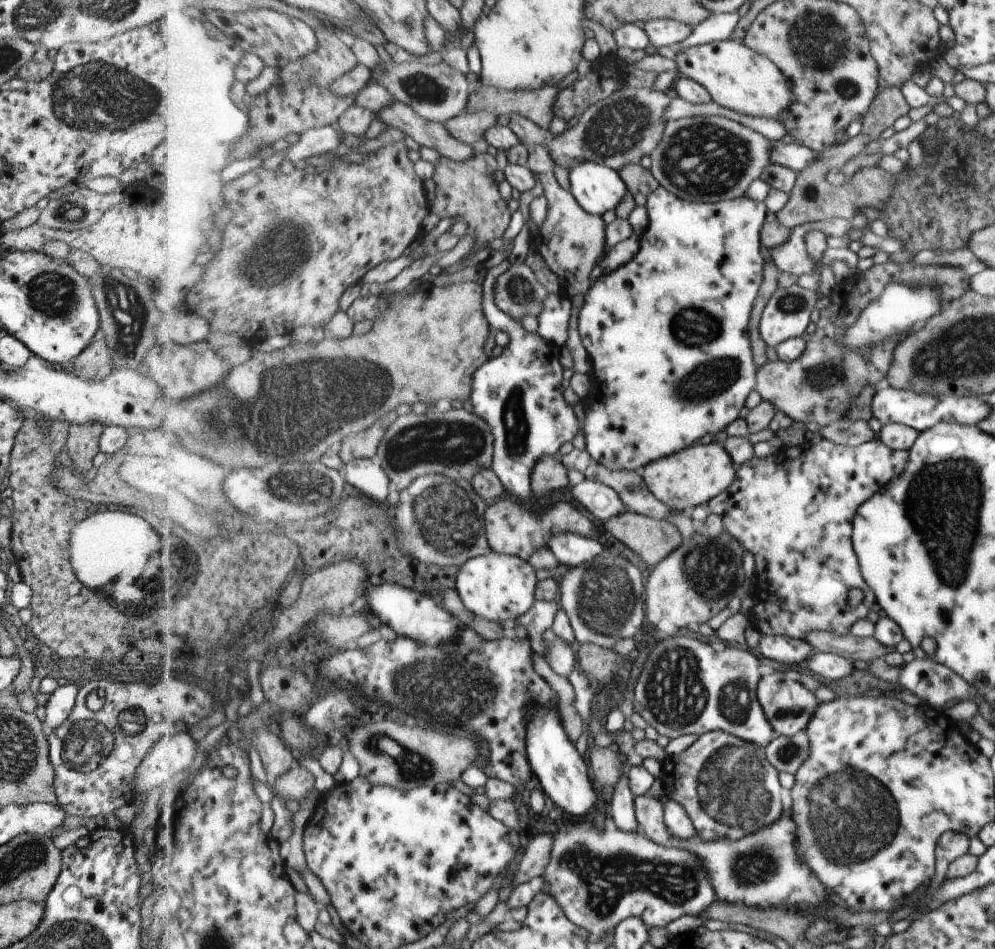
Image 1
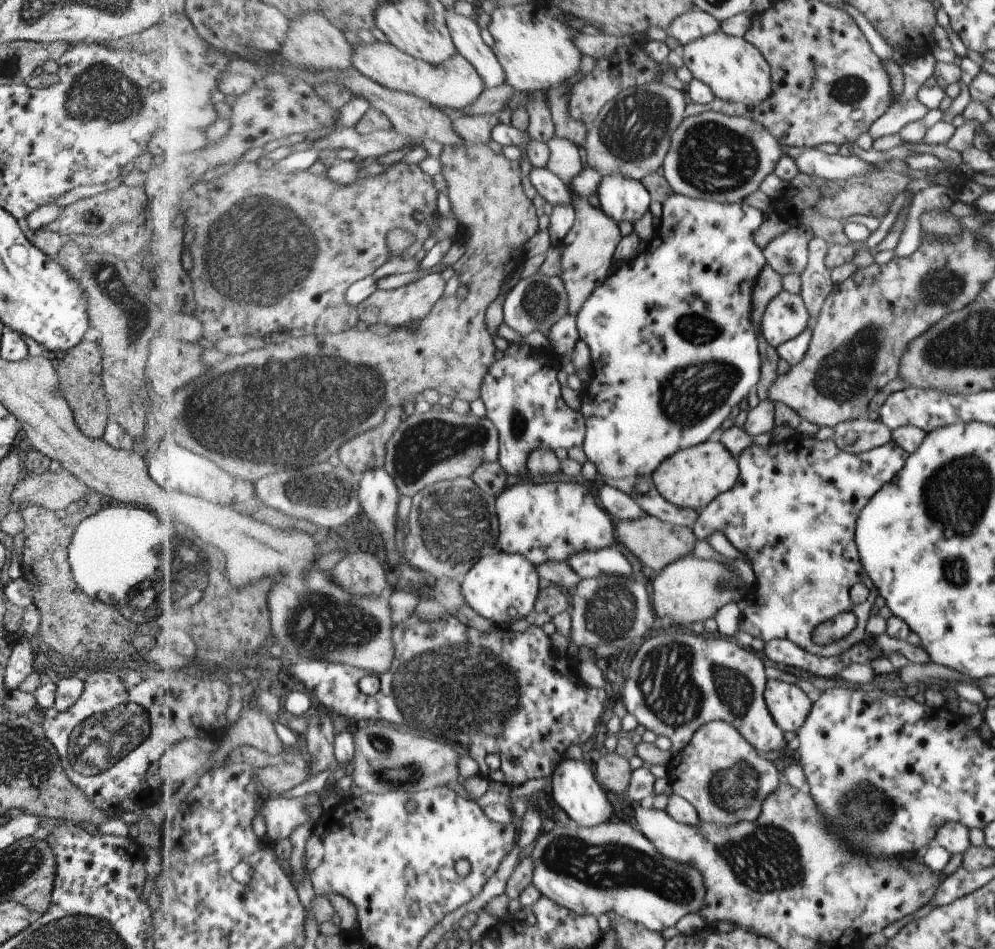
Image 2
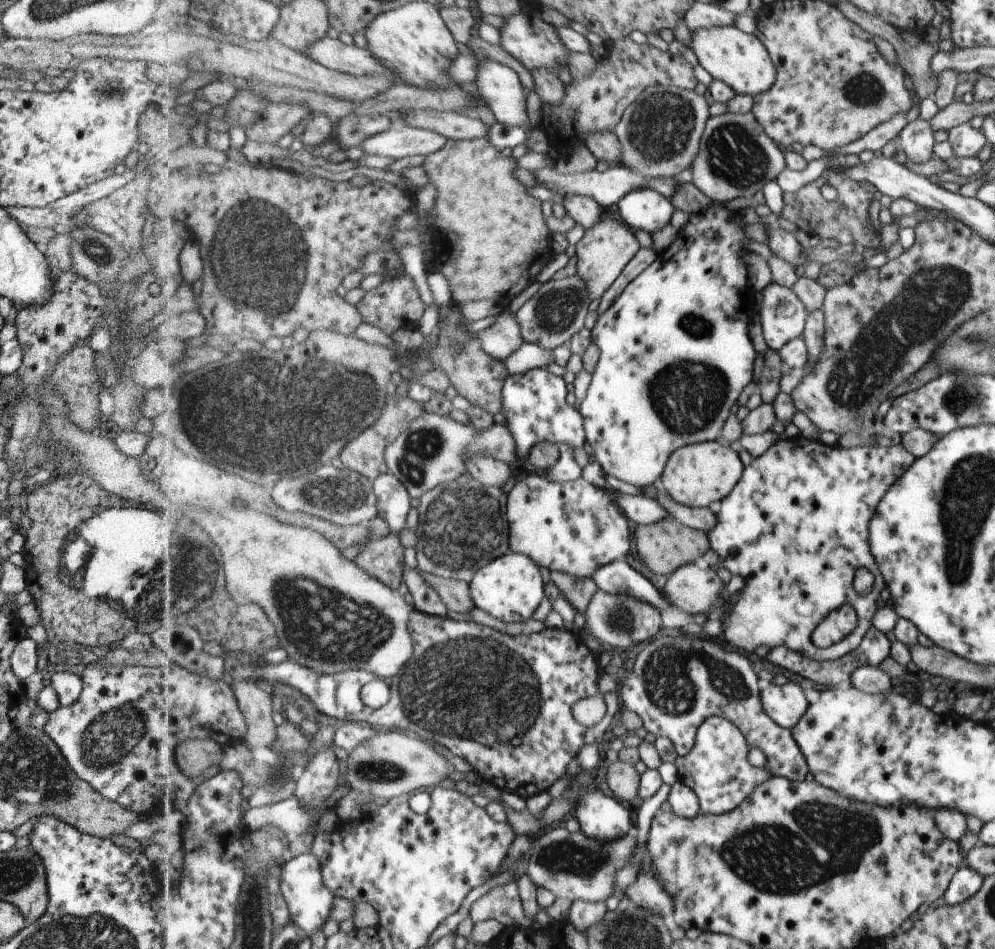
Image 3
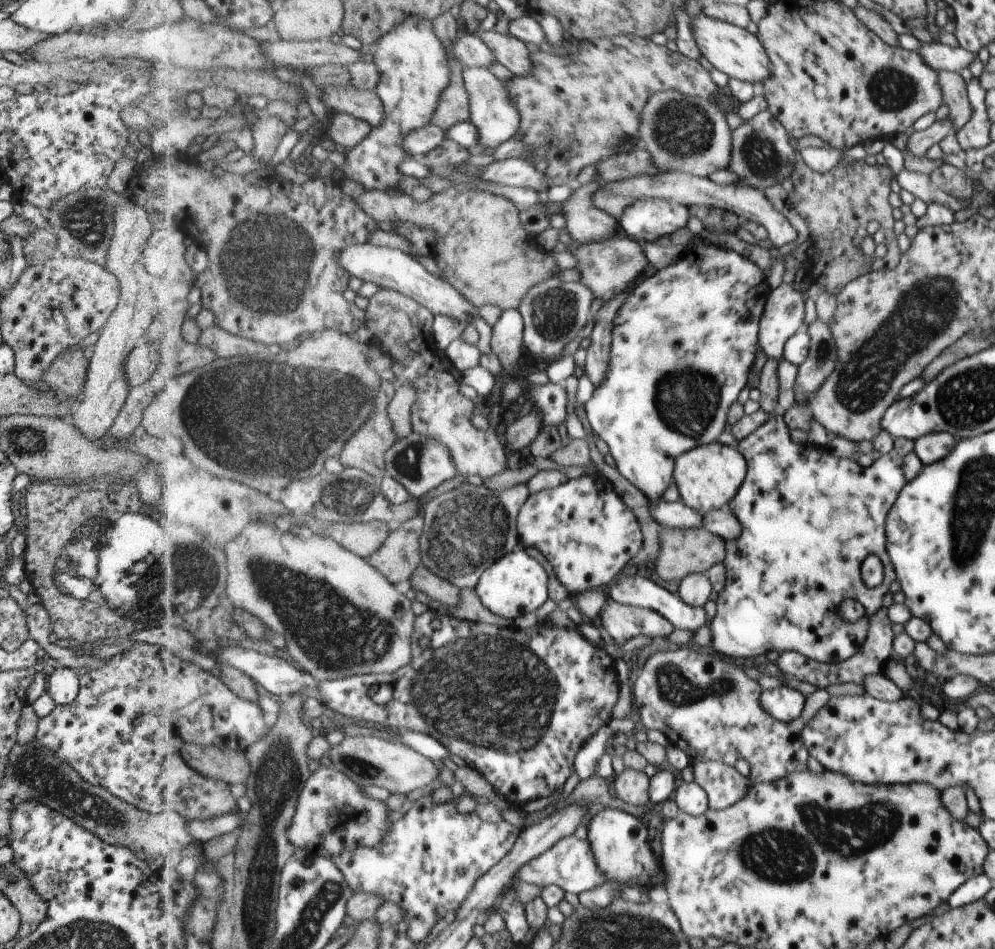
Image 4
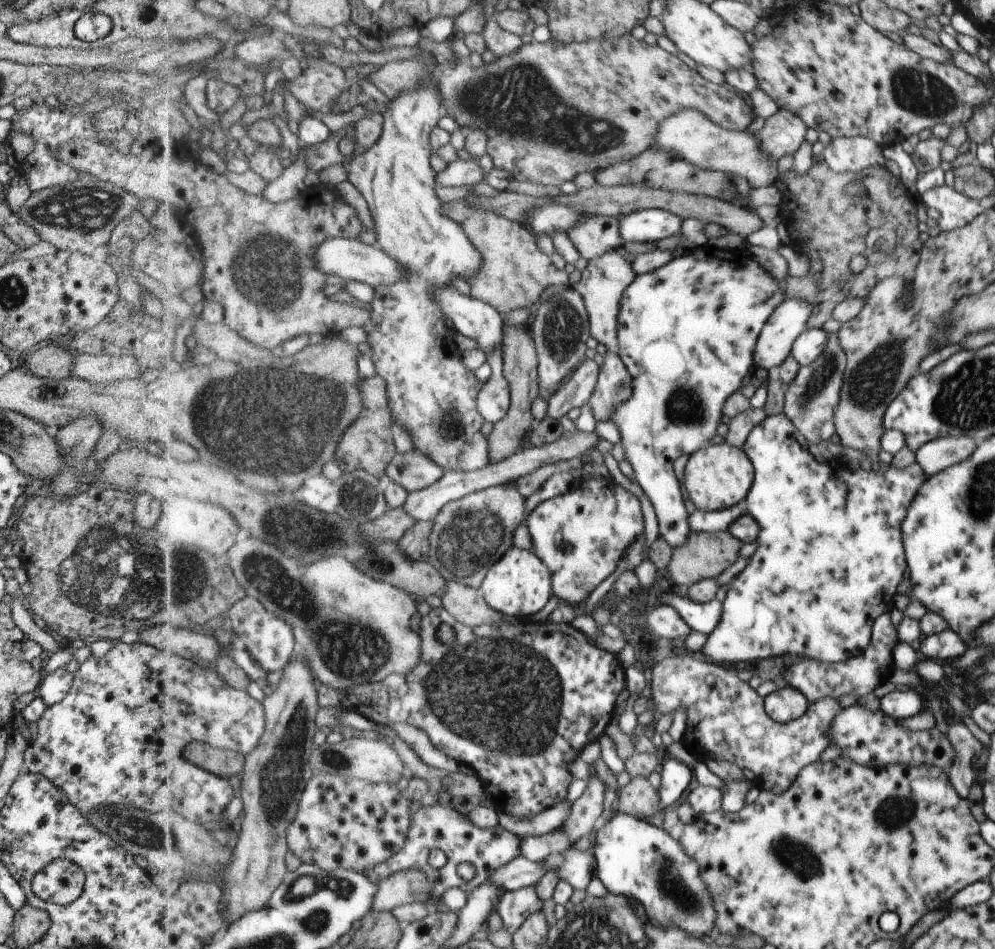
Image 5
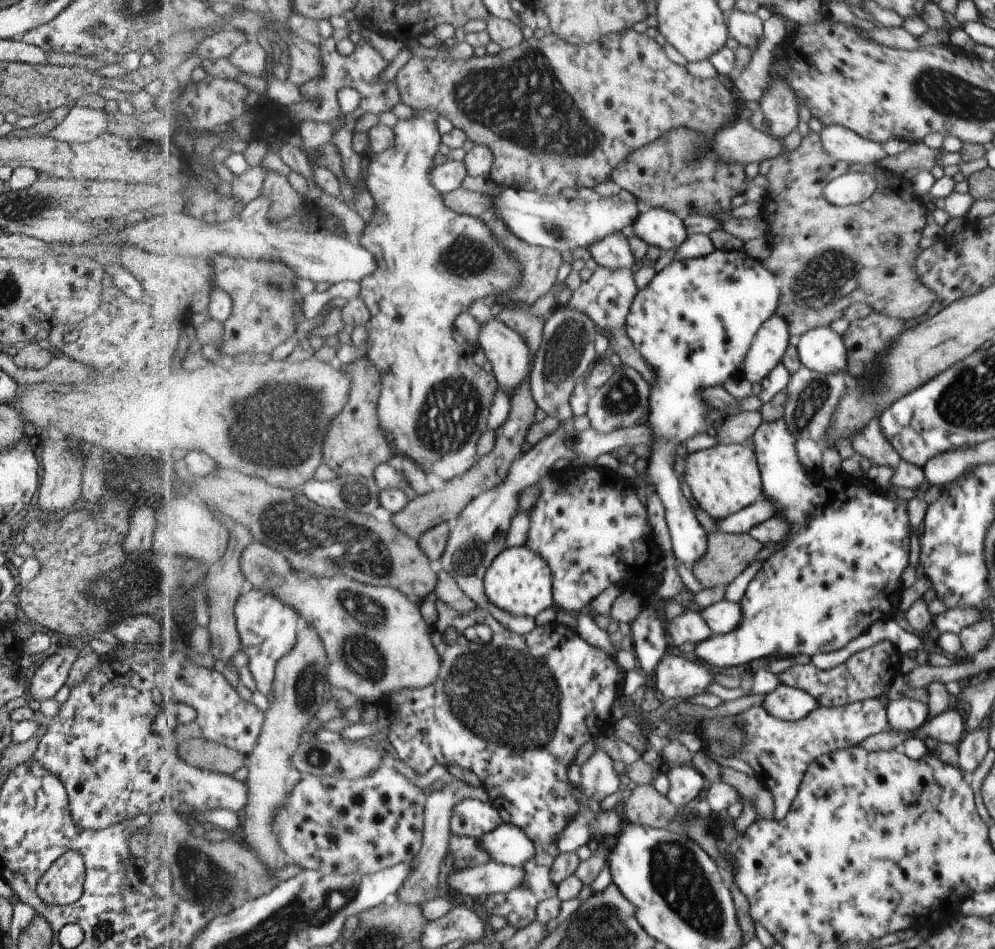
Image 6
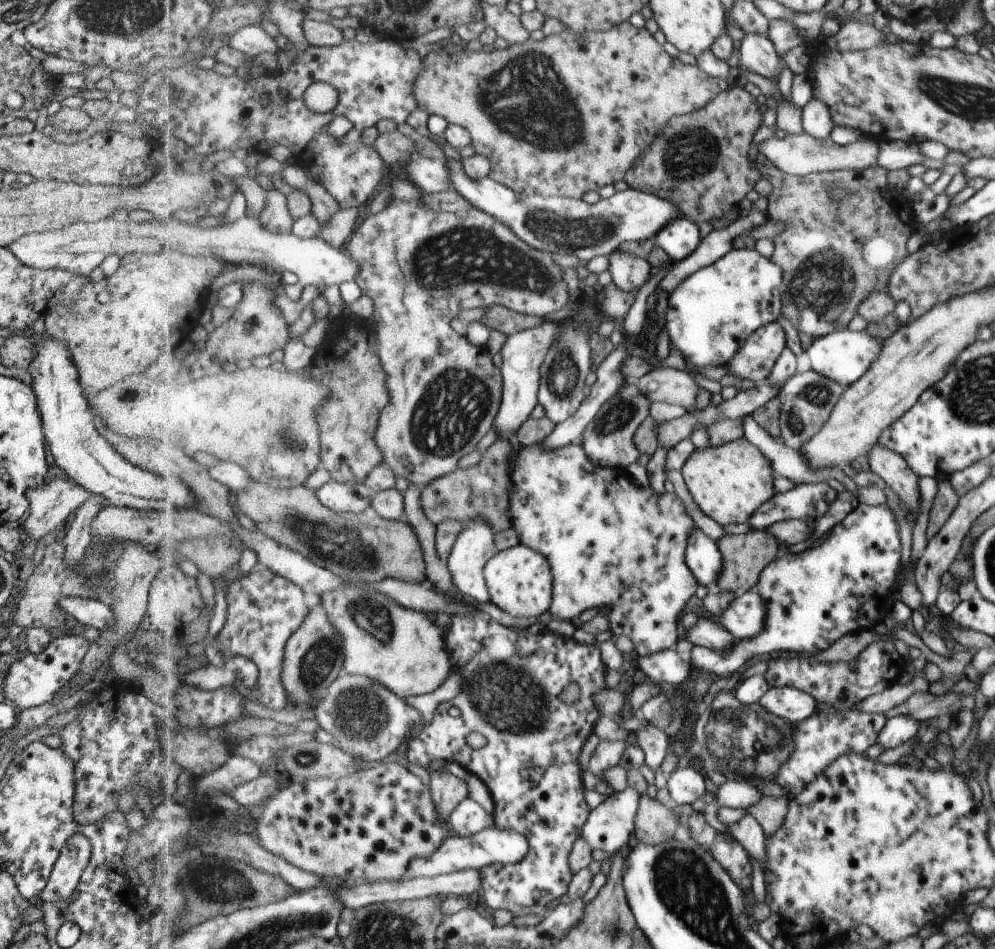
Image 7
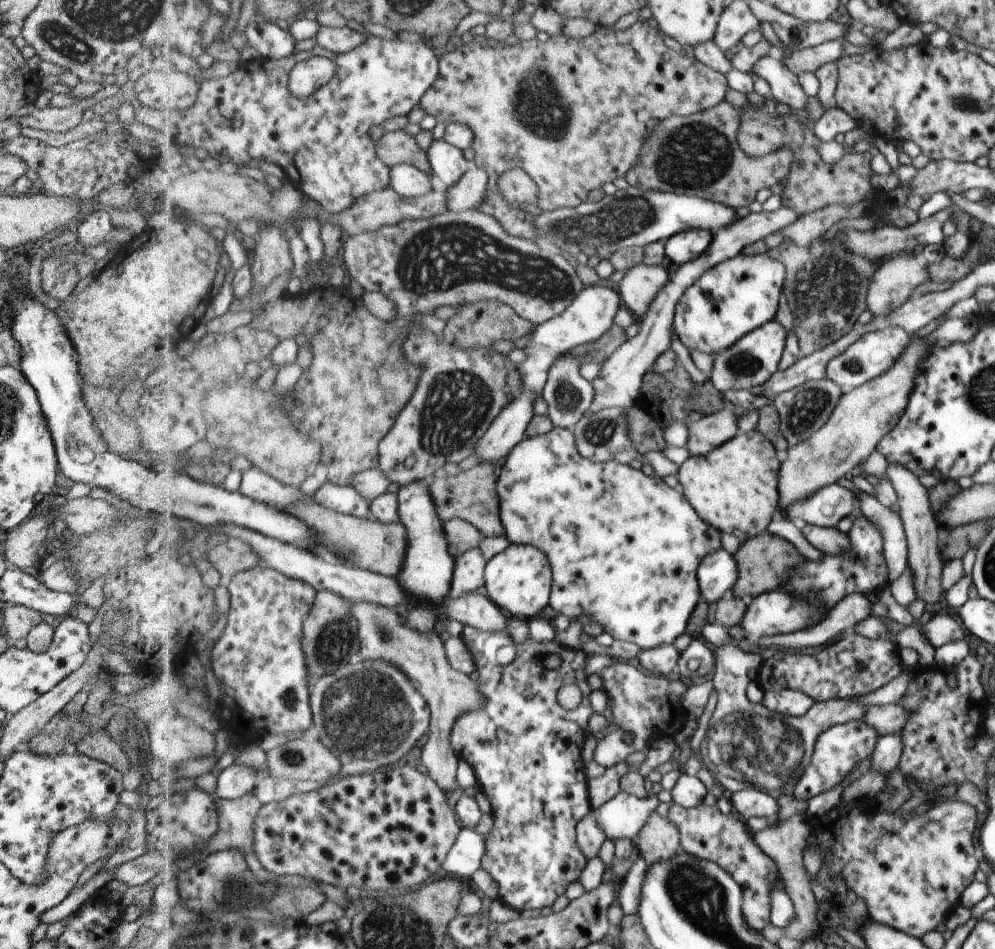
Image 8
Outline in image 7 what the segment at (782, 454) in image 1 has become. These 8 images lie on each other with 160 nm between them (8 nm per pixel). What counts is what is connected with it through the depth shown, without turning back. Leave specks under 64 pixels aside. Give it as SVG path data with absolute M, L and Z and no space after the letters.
M859 503L842 522L836 524L829 532L828 538L822 544L809 548L803 553L792 555L785 553L783 559L778 559L764 570L758 592L768 604L768 623L766 630L758 636L744 638L736 642L730 652L719 652L712 648L698 645L693 650L692 670L727 676L740 670L754 656L776 652L810 652L813 656L828 650L840 638L856 630L872 631L872 628L890 614L896 604L898 594L898 574L902 564L900 554L900 536L896 528L896 518L888 504L881 506L866 506Z

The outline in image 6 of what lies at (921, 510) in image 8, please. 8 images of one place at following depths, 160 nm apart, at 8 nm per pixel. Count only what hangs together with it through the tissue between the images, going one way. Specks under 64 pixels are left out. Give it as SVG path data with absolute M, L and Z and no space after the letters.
M879 416L868 422L867 427L860 430L860 433L856 434L851 442L854 451L858 455L868 458L876 467L890 466L890 468L896 468L902 461L902 456L892 447L890 440L883 434Z

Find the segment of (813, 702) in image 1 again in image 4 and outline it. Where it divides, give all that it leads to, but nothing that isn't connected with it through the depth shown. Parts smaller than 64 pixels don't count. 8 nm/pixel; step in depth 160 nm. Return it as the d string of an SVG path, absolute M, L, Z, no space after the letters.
M783 684L764 692L764 709L781 722L795 722L807 709L808 698L794 688Z

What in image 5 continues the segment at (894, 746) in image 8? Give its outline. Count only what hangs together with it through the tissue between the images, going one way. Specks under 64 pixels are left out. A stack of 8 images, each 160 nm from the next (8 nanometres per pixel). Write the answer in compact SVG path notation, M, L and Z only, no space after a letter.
M896 690L880 698L880 709L892 718L903 720L924 710L922 695L910 690Z

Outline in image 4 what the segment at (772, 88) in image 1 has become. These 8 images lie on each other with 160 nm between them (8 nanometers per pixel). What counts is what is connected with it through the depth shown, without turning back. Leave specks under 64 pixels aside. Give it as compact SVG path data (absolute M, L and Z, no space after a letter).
M704 13L694 18L692 29L703 56L731 78L762 85L773 76L773 63L767 47L759 36L750 30Z

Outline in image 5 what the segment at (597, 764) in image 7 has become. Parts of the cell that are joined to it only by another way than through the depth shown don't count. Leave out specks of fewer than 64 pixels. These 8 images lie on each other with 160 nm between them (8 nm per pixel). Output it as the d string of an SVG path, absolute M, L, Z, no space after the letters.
M599 772L588 780L589 785L583 796L572 806L570 816L562 822L553 833L564 830L574 844L581 838L590 836L596 824L600 824L600 816L606 811L606 784L604 776Z

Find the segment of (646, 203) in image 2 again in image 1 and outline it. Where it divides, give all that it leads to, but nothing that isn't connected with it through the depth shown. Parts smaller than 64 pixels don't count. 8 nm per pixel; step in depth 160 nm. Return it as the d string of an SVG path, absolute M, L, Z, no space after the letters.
M585 162L570 170L572 192L593 215L605 216L618 210L630 193L620 171L597 162Z

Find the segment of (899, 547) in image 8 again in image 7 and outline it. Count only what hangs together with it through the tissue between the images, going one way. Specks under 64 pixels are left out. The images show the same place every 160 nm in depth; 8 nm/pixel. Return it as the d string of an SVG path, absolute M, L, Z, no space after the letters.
M750 415L744 420L746 437L768 456L776 473L788 478L795 485L827 482L828 479L835 478L857 497L856 484L846 476L843 470L836 466L818 468L818 470L812 468L812 464L802 454L802 449L794 450L785 441L774 438L764 426L755 420L754 416Z

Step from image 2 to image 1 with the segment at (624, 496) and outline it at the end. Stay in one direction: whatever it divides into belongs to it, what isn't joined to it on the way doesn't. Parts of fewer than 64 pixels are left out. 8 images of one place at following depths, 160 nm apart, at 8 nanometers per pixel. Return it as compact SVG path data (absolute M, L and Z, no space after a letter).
M586 479L572 486L574 500L604 522L628 512L624 499L614 488L600 481Z

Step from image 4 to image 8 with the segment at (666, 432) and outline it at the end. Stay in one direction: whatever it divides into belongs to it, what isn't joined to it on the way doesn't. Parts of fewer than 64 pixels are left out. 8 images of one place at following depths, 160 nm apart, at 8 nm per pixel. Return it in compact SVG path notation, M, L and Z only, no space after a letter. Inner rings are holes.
M744 252L736 258L724 261L710 269L698 282L695 282L687 291L678 306L675 325L679 338L688 348L697 348L713 356L723 350L732 348L739 340L746 337L753 330L775 321L779 316L781 298L786 288L787 265L782 261L774 260L770 254L749 255ZM725 549L709 554L699 568L704 600L709 603L724 600L728 590L735 590L740 578L737 558Z

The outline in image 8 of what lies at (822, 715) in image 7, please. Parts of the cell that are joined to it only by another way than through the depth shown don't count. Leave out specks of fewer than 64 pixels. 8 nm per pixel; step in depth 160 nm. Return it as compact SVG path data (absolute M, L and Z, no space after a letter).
M862 719L830 727L824 734L820 735L812 756L812 764L808 766L803 776L797 781L795 798L808 802L808 800L820 796L822 792L828 792L834 786L838 786L847 774L858 768L859 762L871 758L877 739L878 732Z

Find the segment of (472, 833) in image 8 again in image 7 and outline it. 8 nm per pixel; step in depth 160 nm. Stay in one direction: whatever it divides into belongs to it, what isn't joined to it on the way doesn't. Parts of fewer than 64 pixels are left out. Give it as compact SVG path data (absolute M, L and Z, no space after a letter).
M499 827L488 828L484 832L472 838L462 838L454 834L452 838L448 838L448 842L444 844L443 849L438 850L431 858L416 858L411 866L411 874L409 879L419 877L436 877L462 870L480 870L483 871L486 866L497 864L518 864L523 862L530 854L530 842L522 832L516 830L503 830Z

